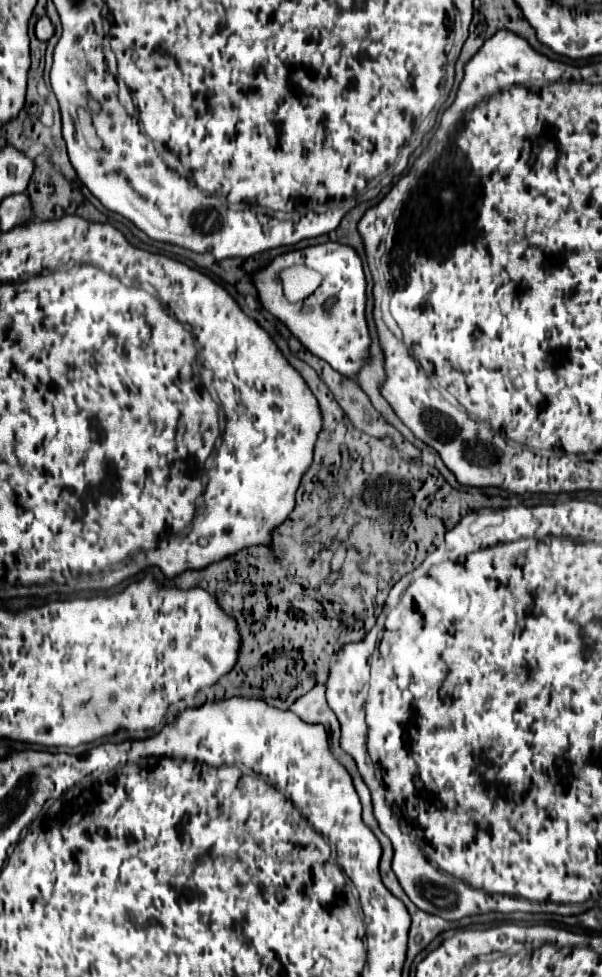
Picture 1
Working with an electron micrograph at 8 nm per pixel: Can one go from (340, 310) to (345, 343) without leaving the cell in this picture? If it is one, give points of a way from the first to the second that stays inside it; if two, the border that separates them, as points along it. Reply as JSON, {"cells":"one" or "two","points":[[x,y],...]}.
{"cells":"one","points":[[342,327]]}

